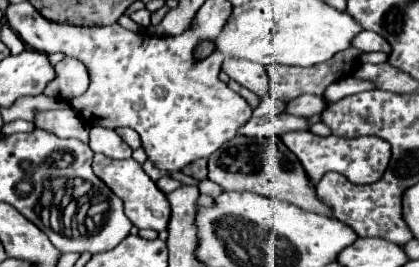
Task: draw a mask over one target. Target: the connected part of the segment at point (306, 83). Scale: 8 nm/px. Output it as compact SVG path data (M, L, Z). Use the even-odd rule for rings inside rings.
M356 47L348 49L346 55L336 55L332 61L318 63L312 67L288 67L288 65L266 65L268 77L270 77L270 95L280 101L296 99L304 93L322 95L328 85L342 79L344 75L352 75L352 71L358 69L360 51Z

